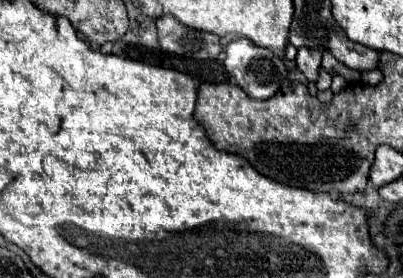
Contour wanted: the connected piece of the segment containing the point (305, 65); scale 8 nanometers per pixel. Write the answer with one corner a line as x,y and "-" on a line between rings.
300,48
296,56
296,66
298,70
308,78
308,82
318,82
318,70
320,70
322,54
314,52
310,48

